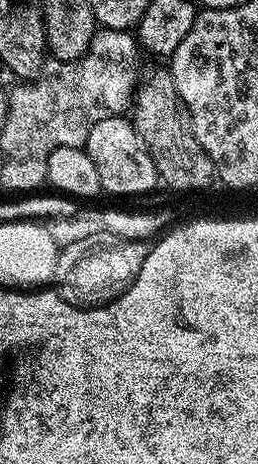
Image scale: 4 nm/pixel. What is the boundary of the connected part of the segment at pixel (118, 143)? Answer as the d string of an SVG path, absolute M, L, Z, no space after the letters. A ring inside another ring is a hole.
M129 117L100 120L88 132L84 149L90 154L92 163L96 164L100 184L106 194L146 194L154 185L159 185L160 179L152 156L146 151L142 137Z

